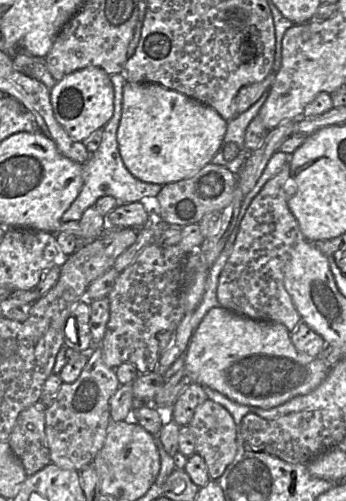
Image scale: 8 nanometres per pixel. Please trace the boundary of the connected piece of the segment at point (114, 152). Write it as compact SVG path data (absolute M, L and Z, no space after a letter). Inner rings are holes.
M121 72L111 75L114 87L114 113L109 122L104 126L102 142L94 153L90 154L88 161L83 165L83 186L77 198L62 215L62 222L81 220L85 210L93 205L103 196L112 196L118 204L126 204L141 201L144 204L153 204L154 199L162 189L163 185L147 183L136 178L125 166L117 141L117 132L123 111L123 89L126 83Z

